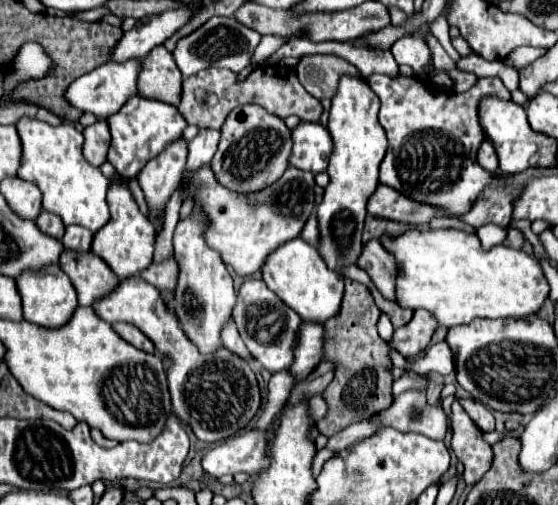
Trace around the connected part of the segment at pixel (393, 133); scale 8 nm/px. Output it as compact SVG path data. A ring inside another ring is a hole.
M375 73L365 81L381 101L379 123L389 139L389 149L379 173L383 185L397 189L415 201L429 201L455 215L463 215L485 185L505 183L503 177L487 173L477 165L477 145L485 139L477 117L479 101L487 95L511 99L499 77L481 77L465 93L437 91L429 81L403 75L393 79Z

